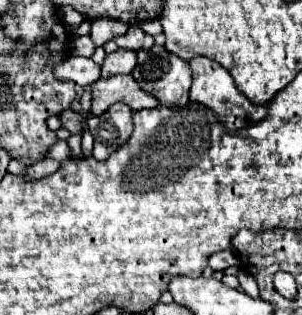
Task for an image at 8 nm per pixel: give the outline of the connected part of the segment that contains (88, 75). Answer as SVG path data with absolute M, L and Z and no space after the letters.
M69 55L53 69L53 73L59 81L73 81L81 87L95 83L101 77L99 71L101 71L101 67L95 65L93 59L75 57L75 55Z

